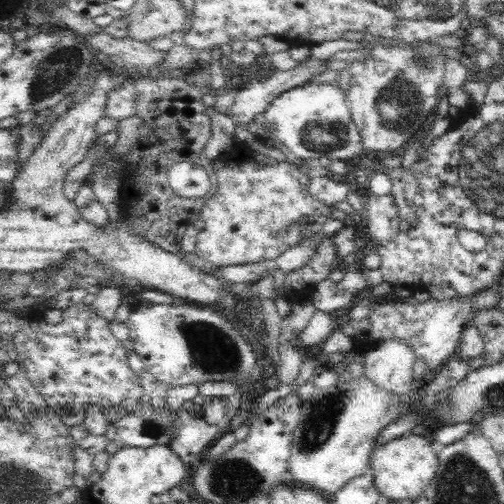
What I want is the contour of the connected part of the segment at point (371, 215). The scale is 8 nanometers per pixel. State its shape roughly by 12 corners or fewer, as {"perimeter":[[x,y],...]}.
{"perimeter":[[391,193],[365,194],[368,237],[392,240],[398,209]]}

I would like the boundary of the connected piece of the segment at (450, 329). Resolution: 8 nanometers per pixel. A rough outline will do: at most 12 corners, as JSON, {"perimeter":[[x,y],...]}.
{"perimeter":[[498,288],[426,302],[374,303],[349,358],[402,339],[437,372]]}

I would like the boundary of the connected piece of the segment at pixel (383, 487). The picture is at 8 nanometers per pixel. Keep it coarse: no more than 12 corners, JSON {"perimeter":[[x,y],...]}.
{"perimeter":[[422,435],[373,450],[369,473],[382,496],[413,502],[436,476]]}

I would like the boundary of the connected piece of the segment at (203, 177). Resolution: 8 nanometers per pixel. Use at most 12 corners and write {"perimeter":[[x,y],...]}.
{"perimeter":[[190,162],[168,166],[169,186],[180,197],[211,193],[207,172]]}

